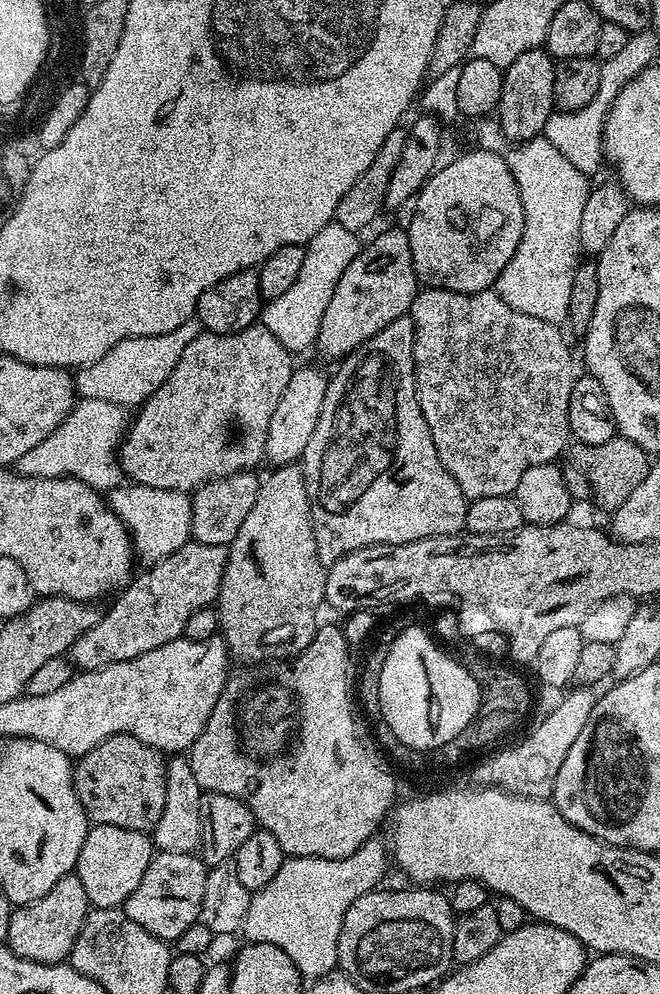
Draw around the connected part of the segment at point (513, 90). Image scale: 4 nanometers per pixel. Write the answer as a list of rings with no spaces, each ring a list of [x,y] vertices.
[[[543,47],[526,50],[514,58],[509,68],[503,69],[502,98],[498,109],[498,123],[502,134],[512,144],[521,144],[541,135],[546,118],[554,111],[554,74],[557,61]]]

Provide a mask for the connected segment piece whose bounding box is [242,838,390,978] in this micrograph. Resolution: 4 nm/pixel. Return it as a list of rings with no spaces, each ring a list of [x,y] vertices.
[[[373,838],[364,843],[361,848],[354,850],[354,854],[350,854],[346,858],[318,858],[317,856],[288,856],[282,862],[282,866],[278,870],[278,874],[274,874],[274,878],[270,878],[270,882],[266,882],[266,886],[262,886],[257,892],[252,893],[250,898],[250,906],[246,910],[246,918],[244,919],[244,927],[242,929],[243,939],[250,944],[258,942],[267,942],[278,946],[278,950],[283,952],[290,958],[290,962],[294,962],[294,966],[299,970],[301,977],[308,976],[324,976],[331,968],[337,967],[336,946],[338,942],[338,934],[342,930],[342,918],[346,918],[346,910],[350,910],[350,906],[354,906],[354,902],[358,902],[358,898],[362,898],[362,894],[373,891],[377,887],[376,884],[384,876],[388,864],[390,868],[390,860],[386,855],[386,848],[379,844],[379,839]]]

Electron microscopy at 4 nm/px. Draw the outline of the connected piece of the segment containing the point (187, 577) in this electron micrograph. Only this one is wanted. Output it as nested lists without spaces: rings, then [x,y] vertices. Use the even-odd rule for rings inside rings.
[[[189,542],[151,565],[144,570],[148,572],[140,577],[137,575],[111,601],[113,604],[108,612],[106,608],[97,624],[90,626],[90,630],[72,643],[70,659],[73,665],[79,671],[93,672],[138,658],[150,650],[158,650],[158,646],[166,646],[166,642],[181,639],[190,614],[199,608],[209,607],[215,601],[227,561],[227,547]]]

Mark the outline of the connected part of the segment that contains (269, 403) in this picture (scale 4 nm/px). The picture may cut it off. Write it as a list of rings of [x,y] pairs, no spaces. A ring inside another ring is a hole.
[[[259,322],[234,333],[201,331],[200,336],[194,338],[194,342],[190,342],[190,346],[186,346],[182,358],[178,358],[178,366],[174,366],[174,370],[170,370],[170,378],[166,378],[166,382],[162,382],[162,386],[158,386],[158,390],[154,390],[154,394],[150,394],[150,398],[139,405],[137,412],[140,413],[131,417],[128,431],[124,433],[124,440],[120,443],[118,453],[121,473],[134,484],[154,486],[158,490],[178,490],[191,493],[201,484],[211,480],[255,469],[257,467],[255,464],[264,460],[266,430],[270,430],[270,414],[274,414],[274,410],[278,406],[278,398],[282,398],[282,390],[286,390],[286,382],[290,382],[290,374],[294,367],[292,360],[294,360],[293,353],[288,352],[286,346],[282,346],[282,342],[278,342],[278,338],[274,338],[274,334],[270,334],[270,330],[266,330],[264,325]]]

